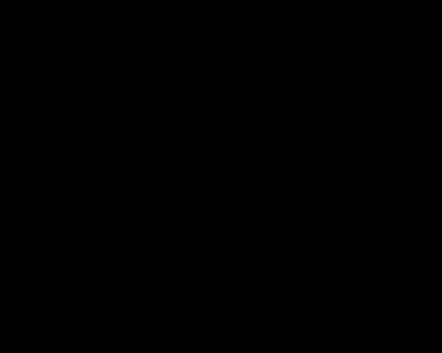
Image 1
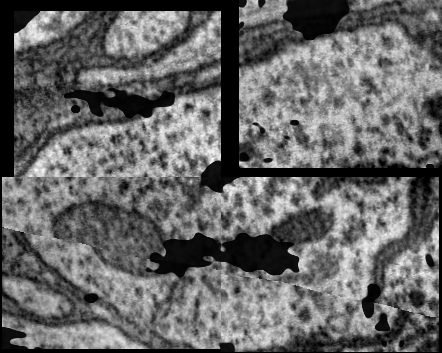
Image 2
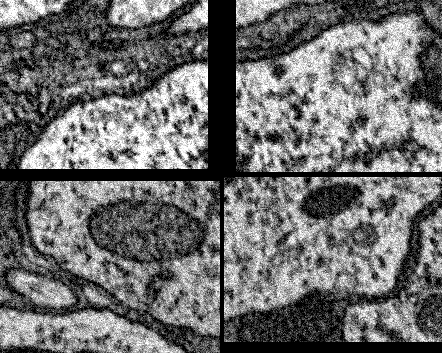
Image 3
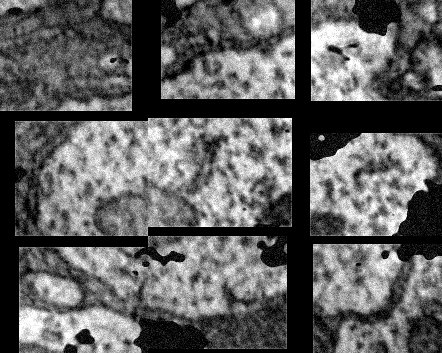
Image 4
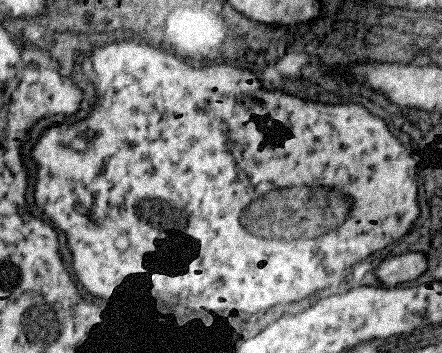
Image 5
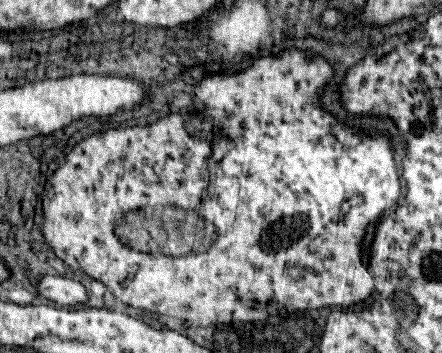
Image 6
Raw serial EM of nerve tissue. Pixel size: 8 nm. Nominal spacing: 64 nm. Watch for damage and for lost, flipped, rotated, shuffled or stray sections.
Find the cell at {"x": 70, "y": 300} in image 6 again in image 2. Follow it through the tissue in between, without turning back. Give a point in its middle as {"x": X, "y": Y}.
{"x": 43, "y": 303}

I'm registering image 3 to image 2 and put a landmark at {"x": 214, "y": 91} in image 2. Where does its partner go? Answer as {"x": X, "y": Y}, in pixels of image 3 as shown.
{"x": 243, "y": 58}

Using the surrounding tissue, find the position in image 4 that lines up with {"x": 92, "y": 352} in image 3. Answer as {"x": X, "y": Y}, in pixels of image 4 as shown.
{"x": 89, "y": 349}

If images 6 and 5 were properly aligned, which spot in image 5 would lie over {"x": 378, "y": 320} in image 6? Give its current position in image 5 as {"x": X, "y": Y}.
{"x": 79, "y": 308}

